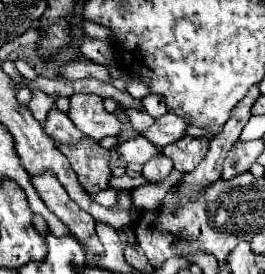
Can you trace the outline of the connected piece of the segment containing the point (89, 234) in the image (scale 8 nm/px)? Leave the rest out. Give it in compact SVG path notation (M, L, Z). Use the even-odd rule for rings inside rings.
M43 172L39 176L31 176L31 184L45 206L75 234L85 250L95 254L95 248L101 248L101 242L95 234L95 220L69 198L57 176L53 172Z

